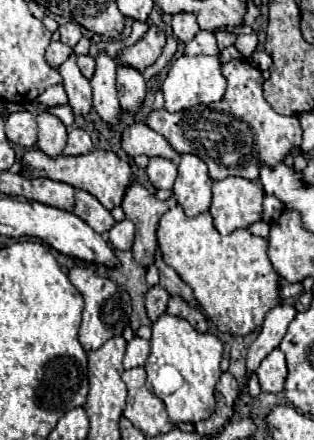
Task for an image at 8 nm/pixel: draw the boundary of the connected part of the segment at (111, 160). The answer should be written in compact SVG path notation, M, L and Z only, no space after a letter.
M31 149L31 151L27 151L23 155L23 171L21 173L31 175L31 177L49 177L49 179L55 179L55 181L61 181L61 183L85 189L93 197L97 197L99 203L105 209L109 209L109 211L113 207L121 205L127 187L135 179L135 173L133 173L133 169L131 169L131 165L127 161L119 159L113 151L103 151L103 149L91 151L87 155L77 155L77 157L63 157L63 155L47 157L39 149Z

